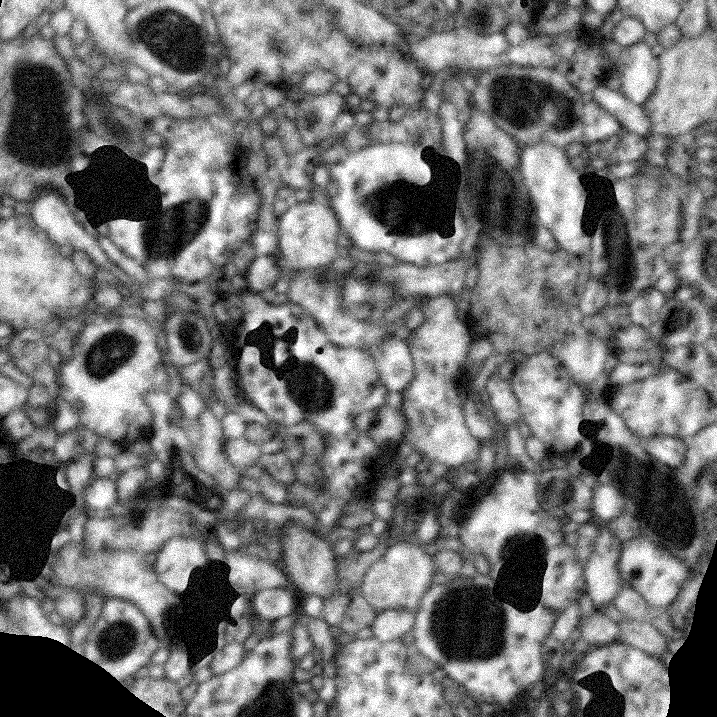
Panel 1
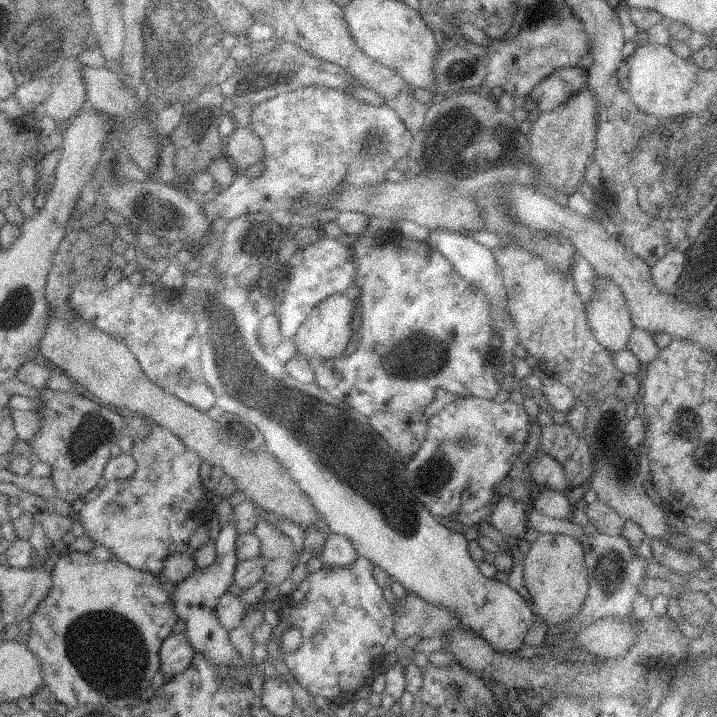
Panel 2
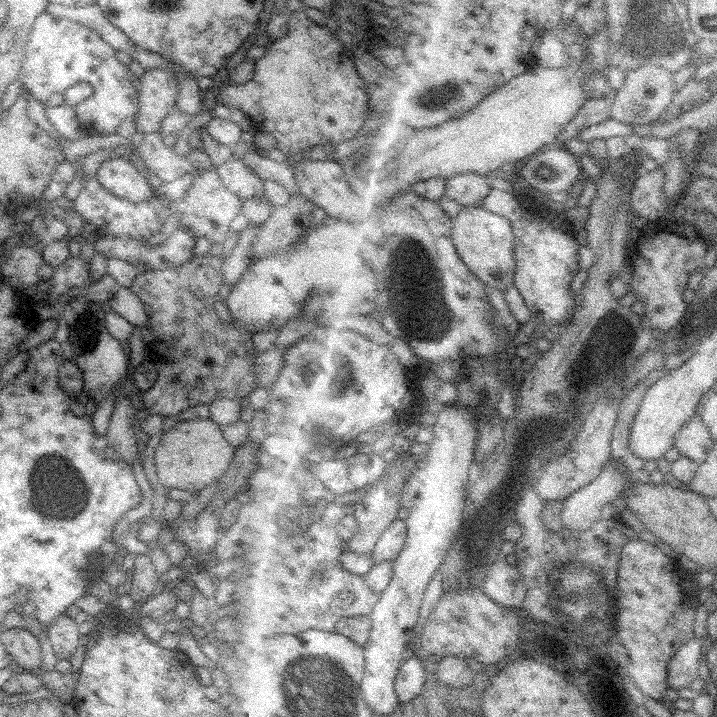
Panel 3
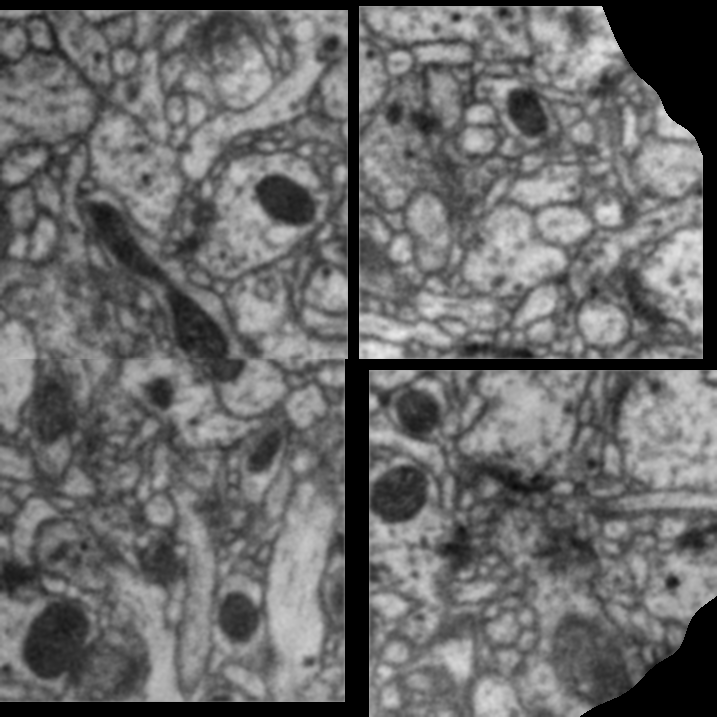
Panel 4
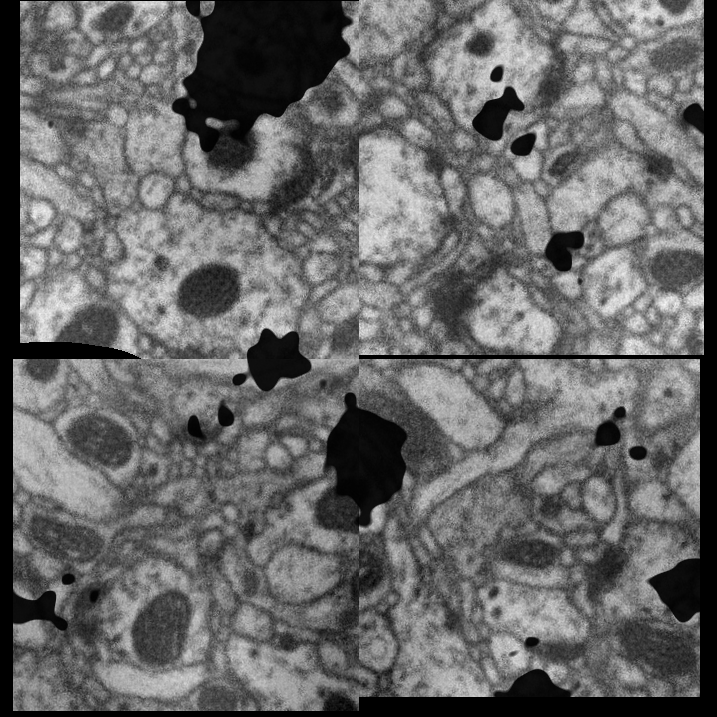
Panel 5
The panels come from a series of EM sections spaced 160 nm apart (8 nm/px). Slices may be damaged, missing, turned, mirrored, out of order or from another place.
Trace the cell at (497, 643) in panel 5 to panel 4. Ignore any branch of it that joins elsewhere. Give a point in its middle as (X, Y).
(316, 18)

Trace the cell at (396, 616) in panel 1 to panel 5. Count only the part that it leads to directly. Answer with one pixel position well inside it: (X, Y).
(154, 190)

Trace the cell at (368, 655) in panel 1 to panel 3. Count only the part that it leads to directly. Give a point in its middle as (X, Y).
(44, 494)

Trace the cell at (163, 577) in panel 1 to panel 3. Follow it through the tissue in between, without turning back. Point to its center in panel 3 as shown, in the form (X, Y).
(116, 176)

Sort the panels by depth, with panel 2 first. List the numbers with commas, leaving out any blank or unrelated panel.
2, 3, 4, 5, 1

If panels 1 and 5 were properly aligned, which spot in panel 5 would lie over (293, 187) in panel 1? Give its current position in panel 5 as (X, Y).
(263, 528)

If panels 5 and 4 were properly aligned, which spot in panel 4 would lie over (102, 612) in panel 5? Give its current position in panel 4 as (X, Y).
(401, 555)

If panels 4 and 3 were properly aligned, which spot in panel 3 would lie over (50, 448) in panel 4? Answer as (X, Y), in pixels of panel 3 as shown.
(687, 332)

